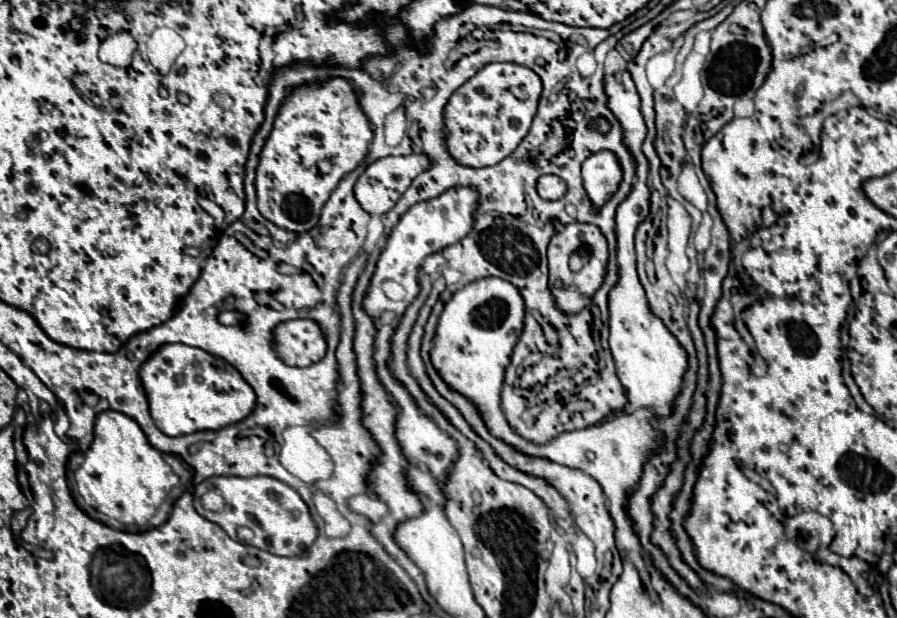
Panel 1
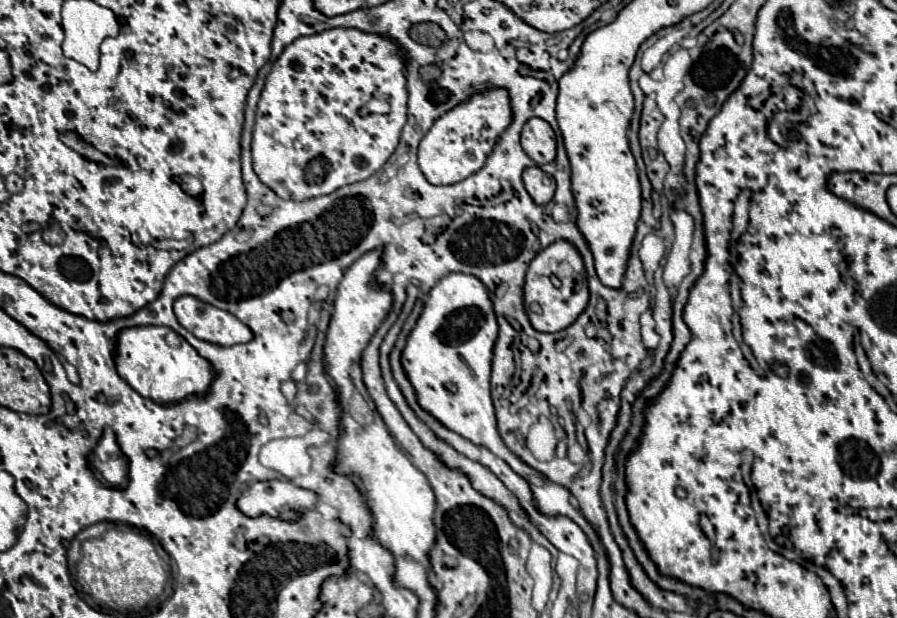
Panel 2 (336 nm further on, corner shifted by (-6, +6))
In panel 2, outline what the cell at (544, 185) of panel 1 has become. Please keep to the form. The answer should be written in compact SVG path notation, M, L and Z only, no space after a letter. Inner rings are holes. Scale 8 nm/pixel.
M540 167L526 169L524 175L522 175L522 181L524 181L526 191L530 193L530 197L538 205L544 205L544 203L552 201L554 191L556 191L556 181L554 181L554 177L544 173Z

